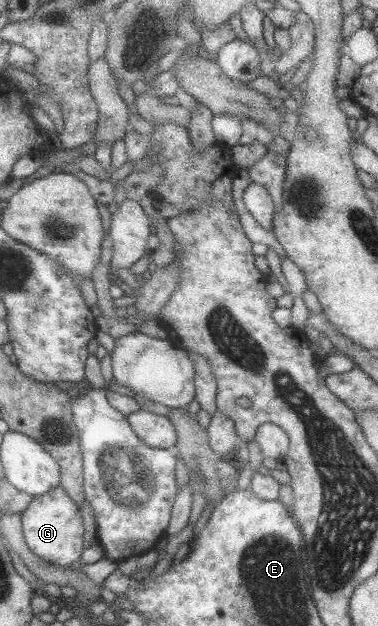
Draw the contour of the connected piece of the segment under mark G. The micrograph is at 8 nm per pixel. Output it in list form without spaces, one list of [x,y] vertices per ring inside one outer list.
[[[60,485],[43,495],[38,495],[29,503],[29,507],[22,511],[22,530],[29,549],[40,558],[63,569],[72,567],[84,571],[99,585],[107,579],[110,567],[107,565],[82,565],[79,561],[83,551],[83,518],[75,500]]]

